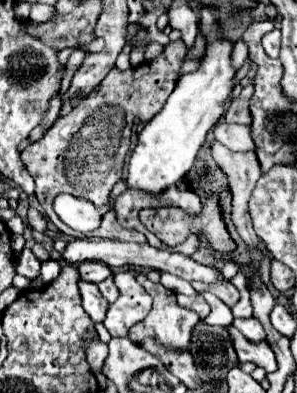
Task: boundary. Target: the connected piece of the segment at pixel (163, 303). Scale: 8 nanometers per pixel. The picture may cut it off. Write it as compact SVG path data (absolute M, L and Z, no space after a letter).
M138 274L138 282L140 282L140 284L144 286L144 290L154 298L154 304L152 304L152 310L148 312L148 316L146 316L142 322L138 322L138 324L134 324L134 326L130 328L130 334L128 334L130 340L136 342L136 344L140 344L140 342L146 340L146 338L154 338L158 344L162 344L162 346L166 346L166 348L180 348L180 350L190 348L190 340L192 340L194 326L200 322L198 314L194 314L194 312L186 310L186 308L180 308L180 306L176 304L176 294L174 294L172 290L166 290L162 284L150 282L144 274Z

